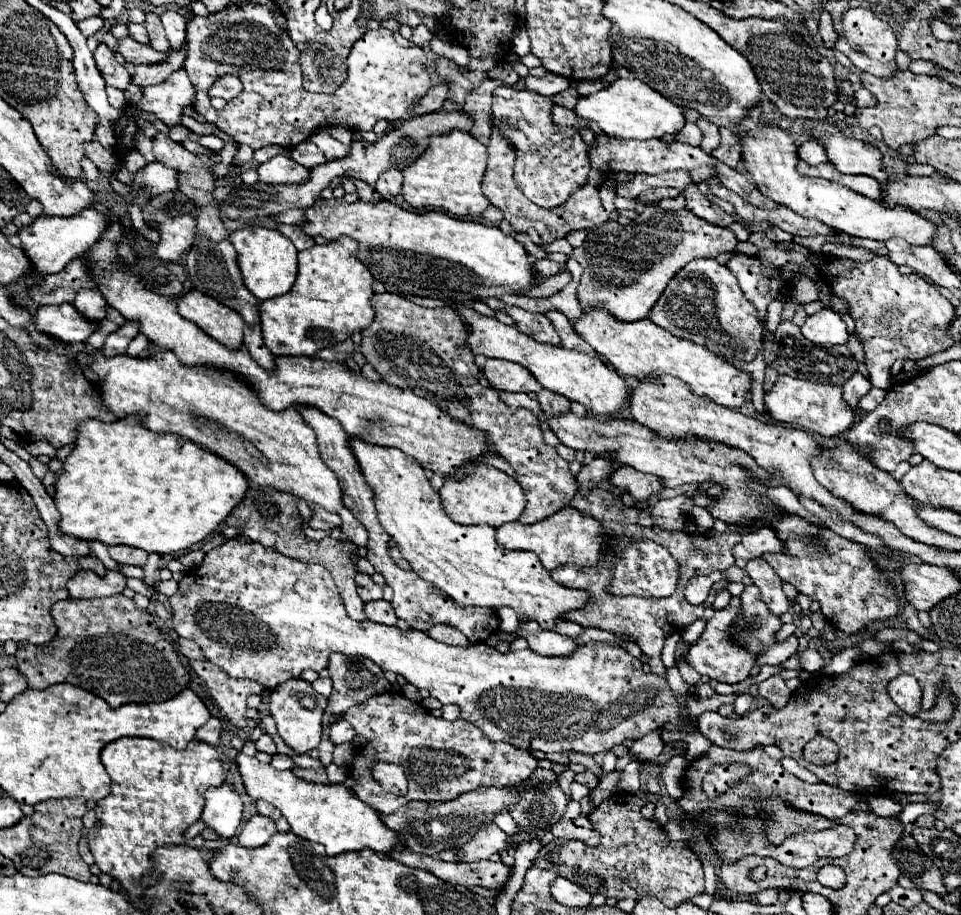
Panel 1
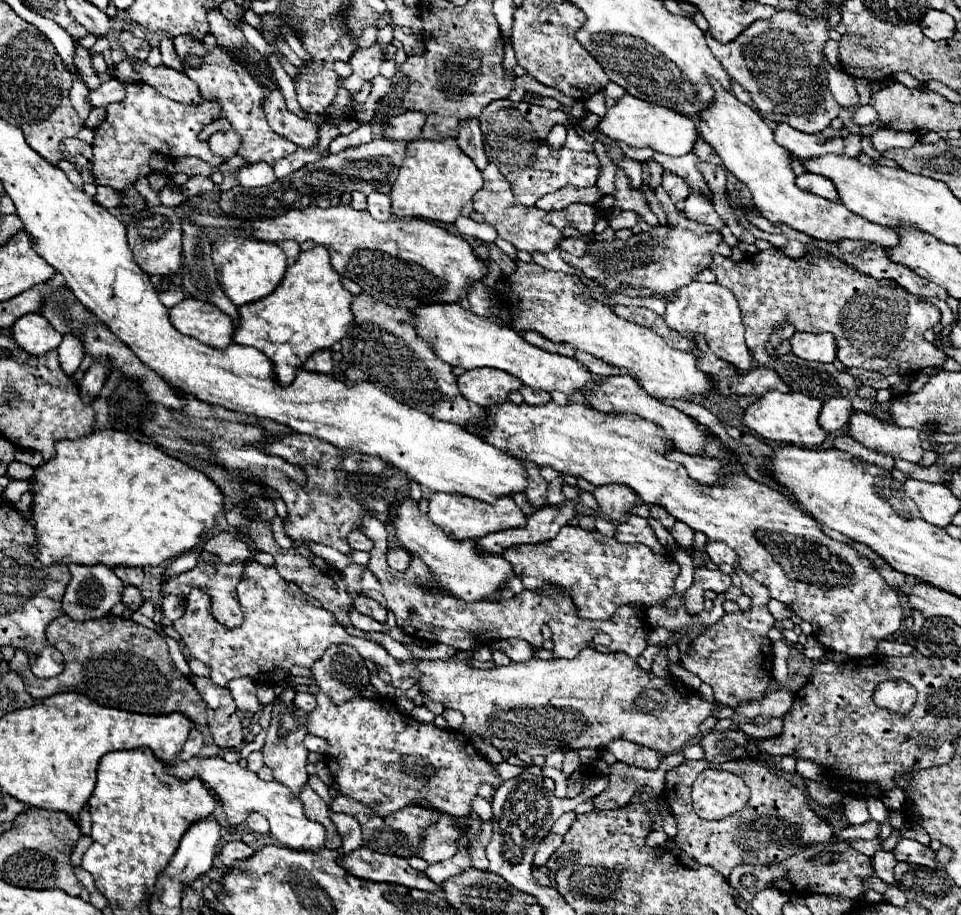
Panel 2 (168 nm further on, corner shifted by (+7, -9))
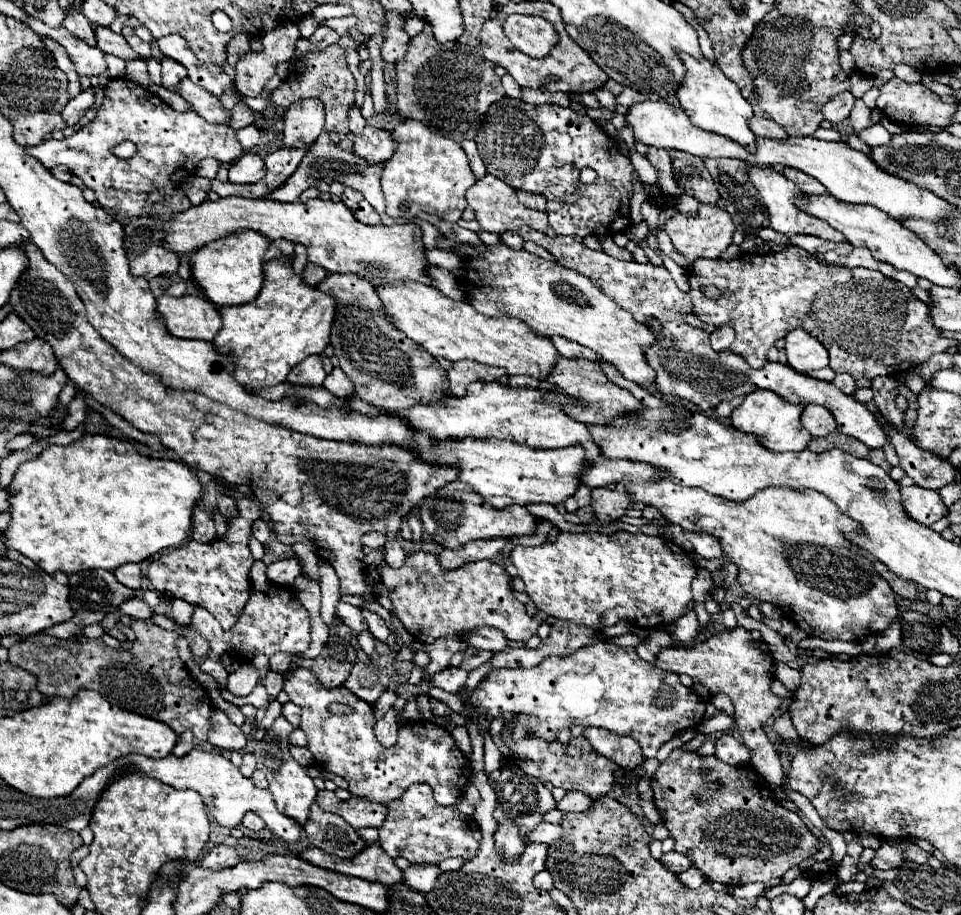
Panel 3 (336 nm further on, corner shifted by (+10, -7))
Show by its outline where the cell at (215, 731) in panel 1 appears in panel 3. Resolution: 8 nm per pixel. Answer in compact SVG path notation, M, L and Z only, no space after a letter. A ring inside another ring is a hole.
M182 733L180 737L178 737L178 743L176 743L176 747L174 747L174 755L186 755L186 753L190 753L194 749L194 735L192 733Z

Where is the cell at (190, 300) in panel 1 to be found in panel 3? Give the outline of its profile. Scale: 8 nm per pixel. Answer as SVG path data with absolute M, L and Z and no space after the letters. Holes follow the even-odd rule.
M160 295L156 299L156 311L168 333L178 339L212 341L222 327L218 309L204 297L184 295L176 299L170 295Z

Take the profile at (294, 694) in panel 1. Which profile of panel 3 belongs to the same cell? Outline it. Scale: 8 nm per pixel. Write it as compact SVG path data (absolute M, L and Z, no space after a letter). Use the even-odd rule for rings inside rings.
M278 717L272 725L272 729L266 731L264 739L258 741L254 745L254 757L256 757L256 763L258 763L258 769L266 773L266 779L270 783L270 791L274 795L274 801L280 809L282 815L294 819L300 827L304 827L308 823L308 815L310 815L310 807L316 799L316 785L312 781L312 777L308 777L306 769L296 763L288 751L290 743L288 743L288 735L292 733L292 725L288 725L288 721L282 721L282 717Z

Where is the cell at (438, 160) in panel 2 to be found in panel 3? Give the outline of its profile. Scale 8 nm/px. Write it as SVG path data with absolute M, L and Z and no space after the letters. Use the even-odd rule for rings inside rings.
M410 119L400 121L392 129L392 139L396 141L396 151L386 161L380 179L386 213L400 219L414 219L418 213L430 213L444 221L456 223L468 205L464 193L476 183L462 147L456 141L432 133L426 125Z

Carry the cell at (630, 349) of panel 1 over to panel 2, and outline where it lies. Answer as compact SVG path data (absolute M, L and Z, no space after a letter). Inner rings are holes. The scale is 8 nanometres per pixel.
M515 261L515 265L515 275L505 277L511 287L509 309L513 313L511 327L515 331L535 329L555 343L567 343L613 367L627 369L655 399L693 401L695 397L711 395L715 391L715 379L699 371L695 355L677 351L655 331L617 317L605 303L595 301L587 291L579 289L571 275L543 269L533 261Z

